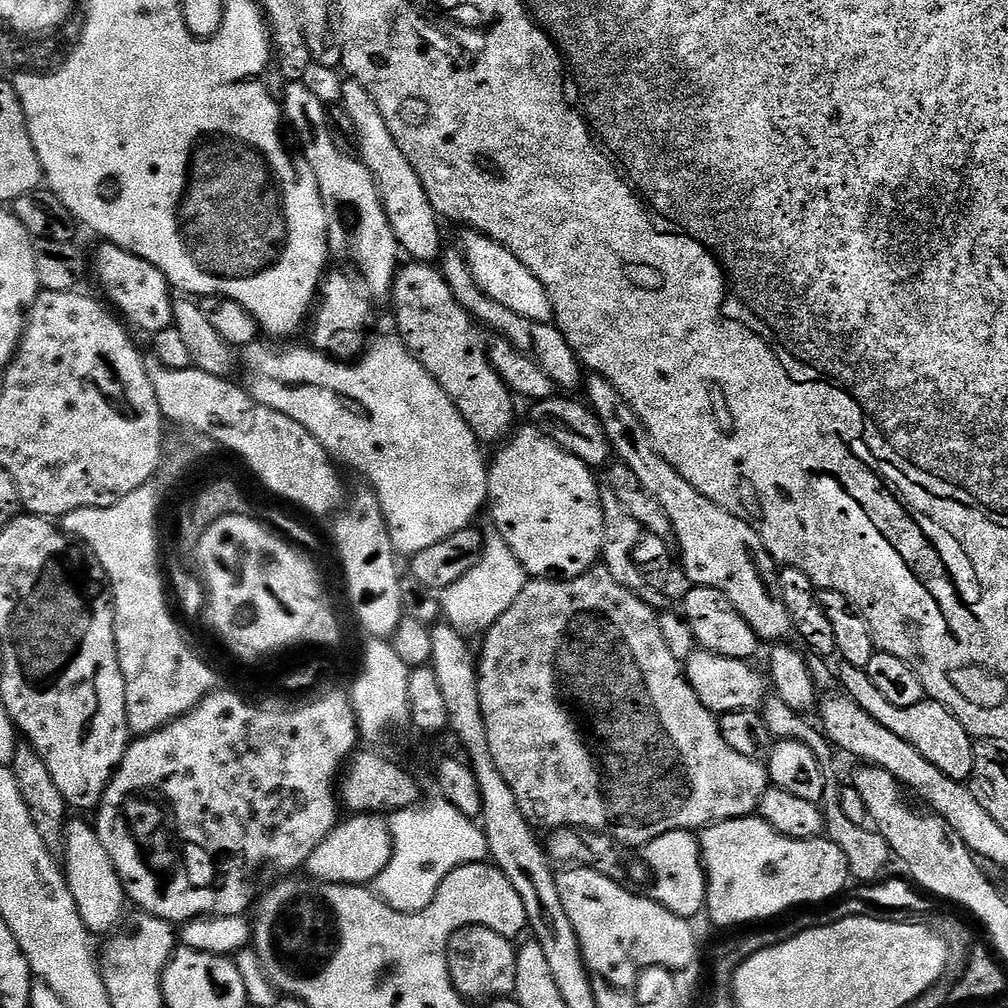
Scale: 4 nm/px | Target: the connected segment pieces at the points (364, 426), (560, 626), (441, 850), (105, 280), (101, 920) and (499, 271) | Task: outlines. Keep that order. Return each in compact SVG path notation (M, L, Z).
M391 335L380 336L373 344L371 341L355 362L334 360L327 352L317 352L311 346L276 349L263 342L247 344L239 353L238 360L239 363L240 360L244 363L245 368L244 380L242 379L243 387L254 398L254 402L258 402L270 410L278 410L282 414L286 414L286 418L294 418L294 422L298 422L298 426L310 430L310 434L314 434L314 438L318 438L318 442L327 450L333 461L339 462L341 465L343 465L342 463L349 464L364 479L361 481L372 489L380 503L384 520L388 524L393 552L401 557L411 558L417 556L422 550L430 550L430 546L458 534L464 528L473 527L472 519L479 514L480 508L482 512L488 503L488 464L486 456L484 460L483 454L480 453L482 445L477 440L474 430L470 430L470 426L466 426L466 418L462 418L462 414L458 414L454 402L450 402L450 398L446 398L446 390L442 390L442 386L438 386L438 382L434 382L434 378L430 378L430 374L426 374L422 362L418 362L418 358L410 354L410 350L399 335Z
M597 566L591 568L589 572L582 573L581 576L529 579L528 585L522 590L522 594L518 594L518 598L514 598L513 604L510 605L510 610L506 610L506 614L502 614L502 618L498 618L498 622L494 622L494 626L490 626L488 631L483 633L480 642L480 648L478 644L476 677L478 678L478 698L482 706L482 718L486 722L486 738L490 742L490 754L494 754L494 763L498 765L498 771L502 773L502 778L506 778L506 786L510 786L510 790L514 790L514 798L518 798L518 806L522 810L522 814L533 825L539 826L539 824L545 824L548 830L555 830L557 828L583 828L589 832L606 834L610 839L624 846L629 846L628 844L643 846L670 830L703 830L709 824L721 824L723 820L737 820L740 816L753 815L759 809L762 794L770 786L767 767L759 760L751 760L742 754L738 754L738 750L734 750L726 743L726 738L722 738L717 713L710 711L706 706L702 706L698 694L694 694L690 682L684 676L683 663L678 658L674 658L674 654L670 654L666 642L663 641L662 632L658 630L657 609L651 608L646 602L642 602L642 598L635 596L626 586L621 586L610 575L610 570L606 570L603 566Z
M444 799L427 800L415 808L394 812L387 817L392 835L392 857L374 881L374 891L399 912L421 912L430 906L446 874L463 864L479 864L489 859L484 829L475 819L459 812Z
M104 242L99 246L101 248L96 252L94 272L96 268L96 280L100 283L101 290L104 291L105 297L103 296L103 299L133 329L135 329L134 327L141 328L144 332L155 334L173 327L172 305L174 303L174 292L167 278L162 274L162 270L150 266L150 262L146 262L113 244Z
M74 820L67 825L62 845L64 879L68 882L70 894L74 894L74 906L78 906L78 914L89 933L104 932L103 934L108 934L121 923L122 917L125 915L124 883L114 870L114 862L110 862L110 854L106 854L102 842L98 842L95 827L89 821L87 824L84 820Z
M464 230L460 236L460 244L459 247L470 266L470 274L478 290L486 294L486 298L494 298L494 302L506 306L506 310L514 310L514 314L522 314L522 318L527 320L543 324L553 323L550 298L542 282L538 282L538 278L534 278L534 274L530 274L530 270L526 270L526 266L522 266L522 262L514 258L514 254L510 254L510 250L506 250L483 232L475 230Z

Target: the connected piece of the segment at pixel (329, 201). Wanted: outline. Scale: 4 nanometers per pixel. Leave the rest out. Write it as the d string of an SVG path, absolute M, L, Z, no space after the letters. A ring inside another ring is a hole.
M292 82L285 87L282 101L282 116L292 123L296 136L300 139L300 148L304 151L303 163L314 174L318 182L318 190L322 194L324 207L328 209L328 247L333 253L341 252L344 256L352 256L360 276L364 279L363 287L367 295L387 297L392 291L396 273L402 264L400 243L394 238L394 230L390 230L390 222L386 218L384 203L376 189L376 179L360 159L342 154L338 146L330 138L328 129L328 108L302 82ZM339 208L352 208L356 215L356 225L352 232L342 217L336 216Z

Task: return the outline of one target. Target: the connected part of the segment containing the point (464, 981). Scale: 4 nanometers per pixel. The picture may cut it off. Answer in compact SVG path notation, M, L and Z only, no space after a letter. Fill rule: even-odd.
M475 924L469 928L458 930L450 938L448 943L448 976L456 988L456 993L464 997L465 1000L469 1002L475 1002L475 1000L491 1002L497 998L511 997L515 993L516 979L518 978L517 945L507 935L504 937L502 933L503 931L495 928Z

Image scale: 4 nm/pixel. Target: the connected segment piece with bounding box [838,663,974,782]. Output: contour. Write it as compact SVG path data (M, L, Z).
M841 663L839 667L838 684L843 695L858 702L858 706L862 706L862 710L866 710L866 714L870 714L874 722L898 734L902 742L910 742L910 746L914 746L914 750L918 750L918 754L922 754L926 762L938 766L938 770L942 770L942 774L950 779L971 781L974 770L974 737L962 726L962 722L958 722L949 708L942 706L937 700L927 698L918 702L918 706L893 706L891 702L886 702L886 698L882 698L882 694L878 694L865 669L845 663Z

